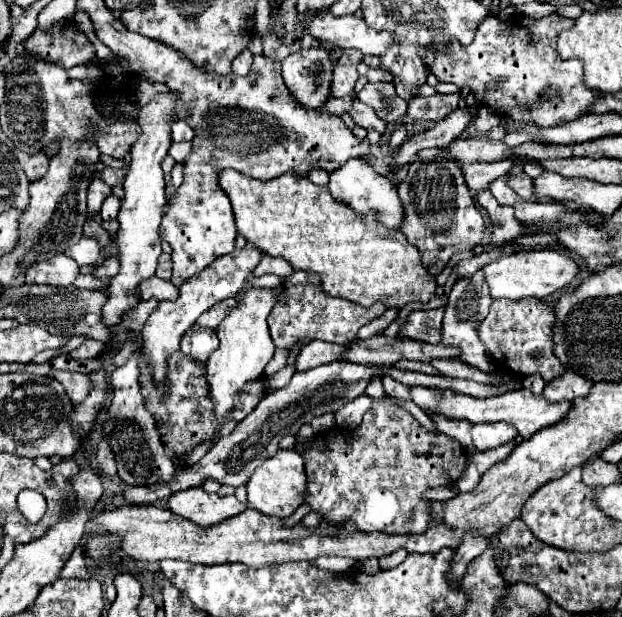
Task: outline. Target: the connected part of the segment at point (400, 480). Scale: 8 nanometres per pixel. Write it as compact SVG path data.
M373 403L373 407L363 415L363 421L353 431L337 431L329 429L327 433L315 435L307 447L297 443L301 457L305 459L305 473L307 473L307 491L305 503L321 515L325 523L339 525L353 521L357 529L365 533L395 533L395 535L419 535L425 533L431 519L429 501L423 499L423 491L435 487L453 485L465 469L467 453L461 445L447 435L431 437L427 429L405 409L395 403Z

